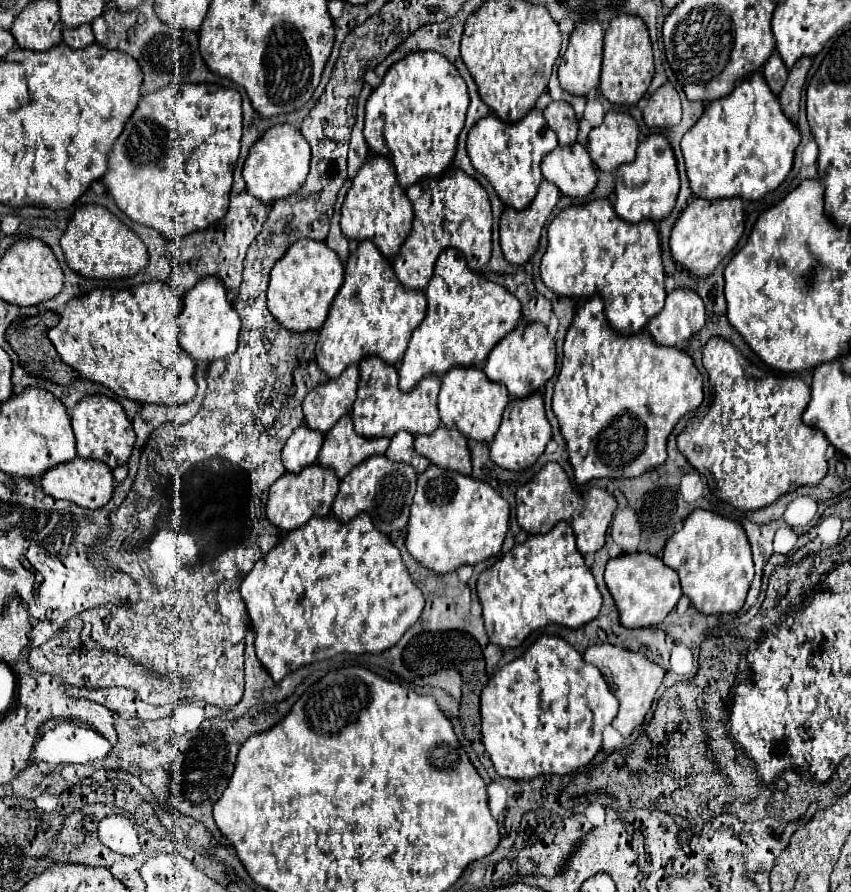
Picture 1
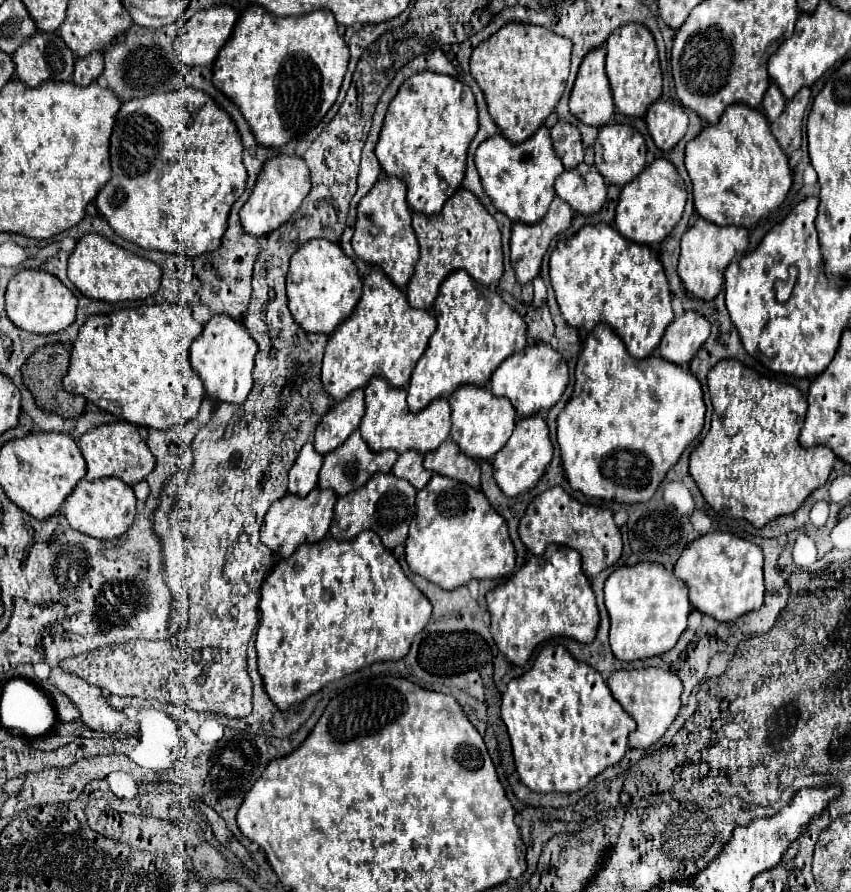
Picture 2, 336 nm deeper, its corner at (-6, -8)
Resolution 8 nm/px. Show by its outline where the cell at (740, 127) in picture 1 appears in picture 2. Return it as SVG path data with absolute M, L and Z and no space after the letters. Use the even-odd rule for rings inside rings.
M743 104L729 106L717 124L703 128L701 134L687 144L685 168L693 182L695 210L701 218L717 226L755 226L761 218L767 218L785 200L793 180L787 156L779 150L779 144L769 130L767 118L763 118L759 110L751 110Z

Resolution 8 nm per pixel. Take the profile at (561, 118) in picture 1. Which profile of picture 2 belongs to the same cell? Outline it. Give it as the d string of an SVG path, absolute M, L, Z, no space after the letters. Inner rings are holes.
M557 122L551 128L551 142L553 142L553 150L561 158L565 170L571 170L583 162L581 134L575 126L571 126L567 122Z

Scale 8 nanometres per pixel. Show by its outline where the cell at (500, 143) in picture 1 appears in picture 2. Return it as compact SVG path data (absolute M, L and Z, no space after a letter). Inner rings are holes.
M541 126L535 136L531 136L523 144L511 144L501 134L487 138L487 142L481 142L481 146L477 148L475 164L481 176L481 184L493 206L513 222L525 224L535 224L545 216L551 200L555 198L553 184L557 176L565 172L563 162L557 154L553 154L551 136L545 126Z

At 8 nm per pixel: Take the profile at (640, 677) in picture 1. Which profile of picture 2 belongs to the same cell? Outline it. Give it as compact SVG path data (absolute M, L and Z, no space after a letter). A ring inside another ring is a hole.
M661 668L621 670L621 672L613 672L607 684L613 692L613 698L637 722L637 728L629 734L631 748L649 748L651 744L655 744L679 714L683 684L679 676L669 670L661 670Z

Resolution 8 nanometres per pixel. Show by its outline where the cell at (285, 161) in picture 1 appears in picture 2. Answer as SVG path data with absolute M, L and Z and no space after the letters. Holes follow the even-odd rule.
M275 156L267 160L257 178L255 190L241 210L241 226L245 234L265 236L285 224L309 194L309 168L299 156Z

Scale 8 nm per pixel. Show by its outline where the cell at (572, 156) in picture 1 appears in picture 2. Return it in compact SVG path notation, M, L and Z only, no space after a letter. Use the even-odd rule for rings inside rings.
M579 164L577 168L563 172L555 182L555 192L573 210L585 216L597 214L607 200L605 178L589 164Z

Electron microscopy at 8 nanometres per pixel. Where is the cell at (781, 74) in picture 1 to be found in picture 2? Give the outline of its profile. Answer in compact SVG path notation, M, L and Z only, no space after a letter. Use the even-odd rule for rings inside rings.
M771 82L769 88L767 88L767 92L765 92L761 110L763 110L763 114L767 116L767 120L773 122L775 118L779 118L779 114L783 112L783 108L785 108L785 98L783 98L781 90Z

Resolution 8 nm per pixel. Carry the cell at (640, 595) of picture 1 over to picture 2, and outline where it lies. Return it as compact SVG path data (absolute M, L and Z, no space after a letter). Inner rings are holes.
M651 562L617 568L605 582L605 606L611 620L609 642L613 656L627 662L669 652L685 632L691 612L687 584L665 566Z

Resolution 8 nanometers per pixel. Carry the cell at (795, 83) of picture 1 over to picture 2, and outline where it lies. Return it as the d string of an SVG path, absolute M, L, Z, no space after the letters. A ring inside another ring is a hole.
M799 90L799 94L795 94L791 102L787 102L785 112L777 118L777 122L771 122L771 132L787 156L795 154L801 148L801 124L809 96L809 90Z

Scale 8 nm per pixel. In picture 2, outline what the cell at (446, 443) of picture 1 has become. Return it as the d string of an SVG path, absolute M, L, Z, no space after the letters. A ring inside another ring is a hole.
M451 438L447 442L443 442L443 446L439 446L433 452L425 454L425 462L423 466L435 474L465 482L469 486L479 488L479 464L477 460L465 456L459 446L455 446L455 442L451 442Z

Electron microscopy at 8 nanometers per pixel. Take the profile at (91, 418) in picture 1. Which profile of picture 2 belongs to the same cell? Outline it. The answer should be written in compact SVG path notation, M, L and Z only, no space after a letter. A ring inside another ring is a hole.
M113 422L113 424L103 424L93 430L89 430L79 444L83 458L87 462L87 480L99 480L107 476L115 476L123 480L127 486L135 486L137 482L145 480L151 470L155 468L155 456L151 454L149 446L139 434L139 428L129 424L129 422Z

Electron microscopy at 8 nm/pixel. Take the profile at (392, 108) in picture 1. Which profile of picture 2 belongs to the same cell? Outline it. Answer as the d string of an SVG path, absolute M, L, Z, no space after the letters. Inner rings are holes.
M419 72L403 82L403 86L389 104L385 124L377 142L377 160L387 176L397 176L407 184L407 202L413 212L439 214L445 200L455 194L455 190L463 182L467 150L477 134L477 128L479 120L475 96L457 78L435 72Z

